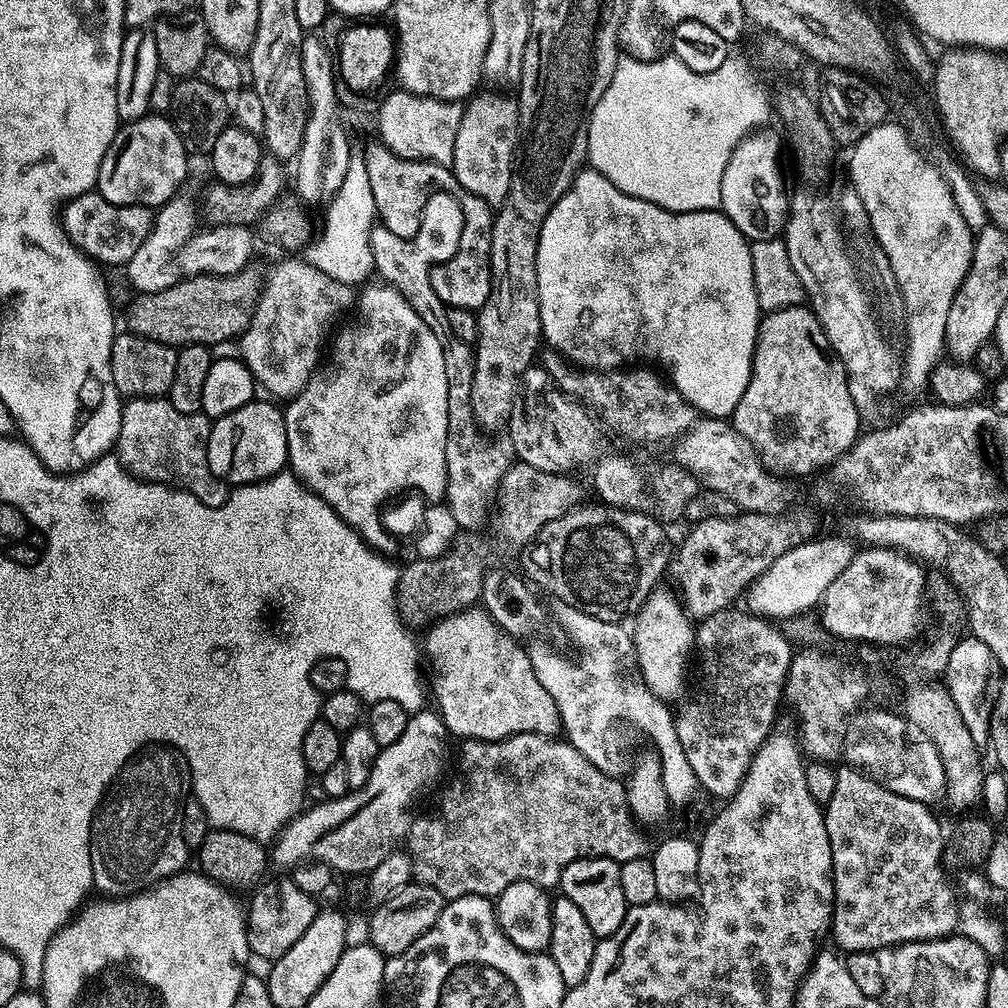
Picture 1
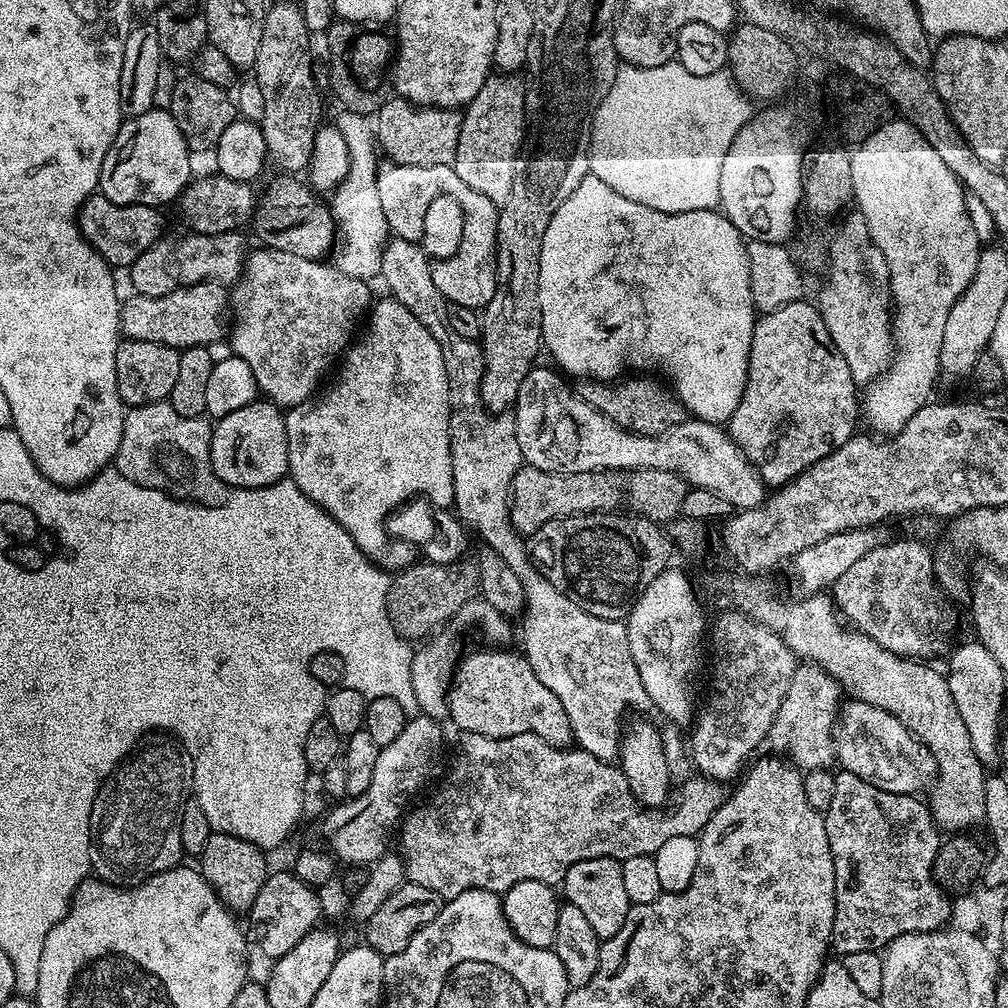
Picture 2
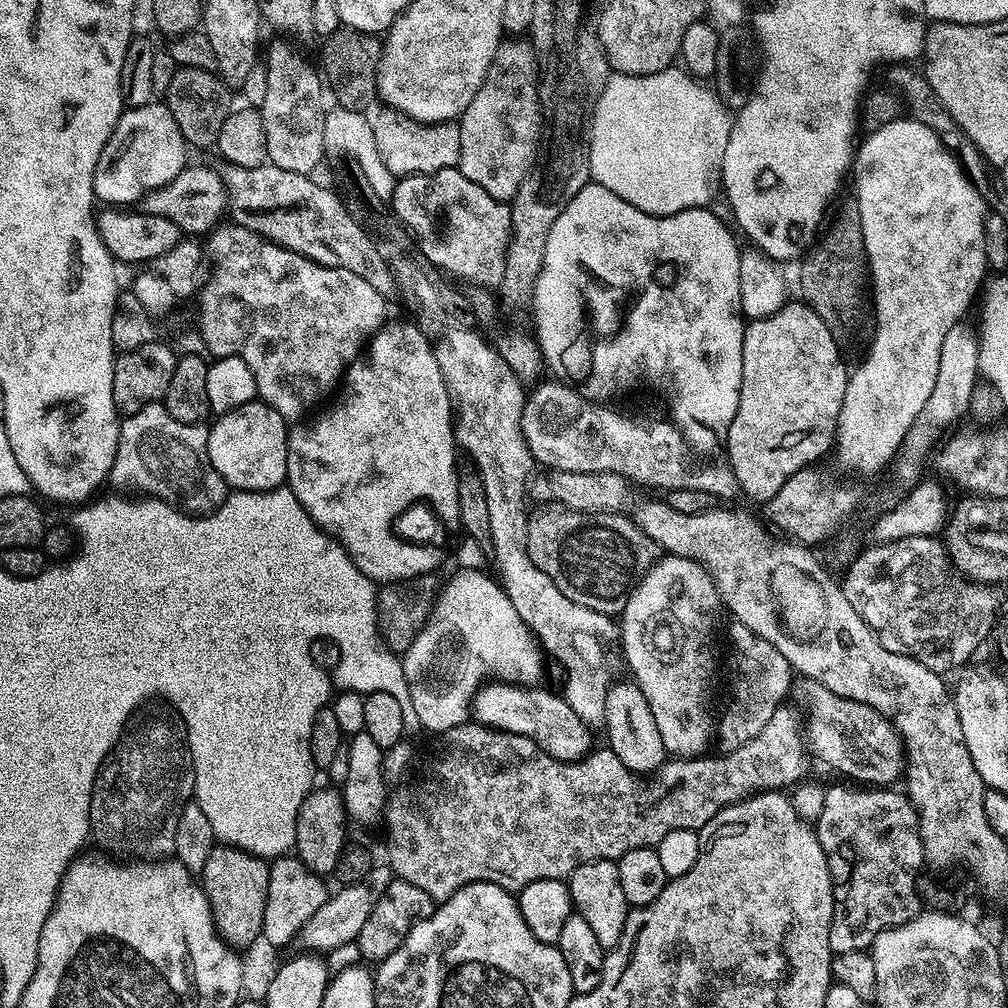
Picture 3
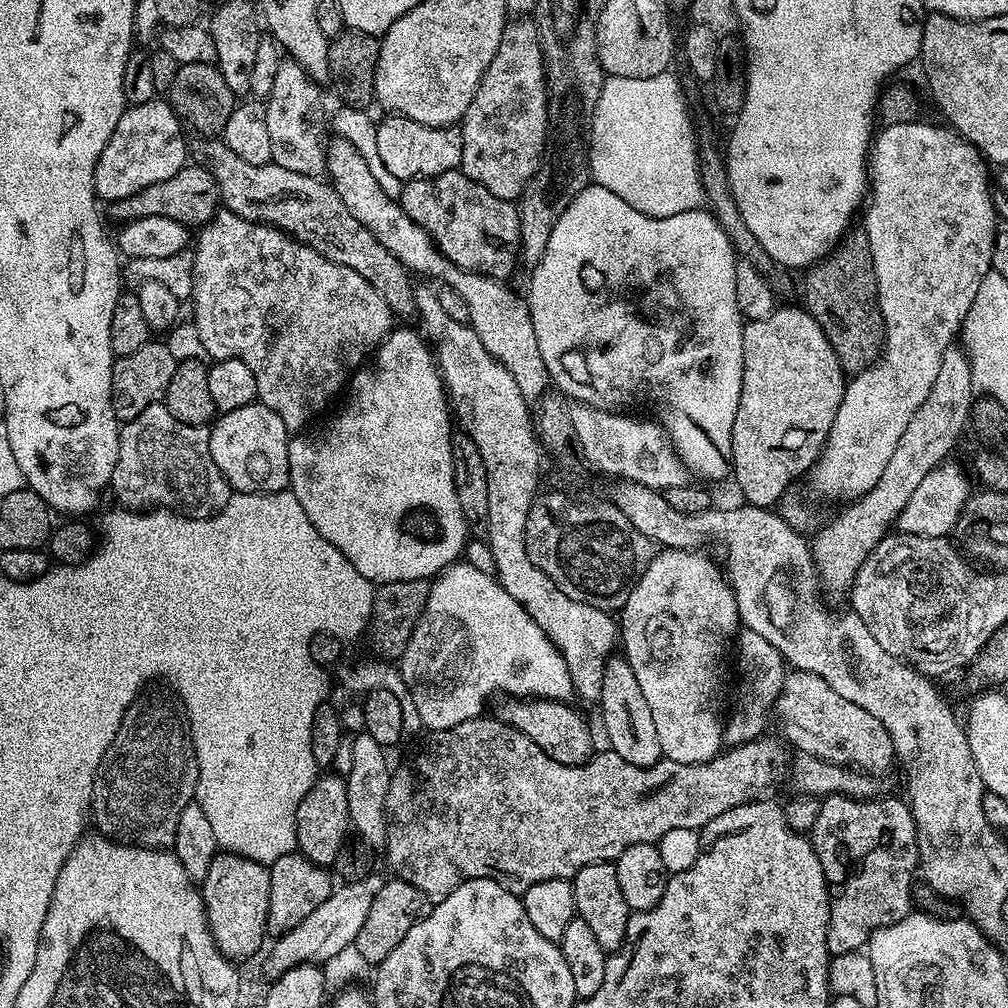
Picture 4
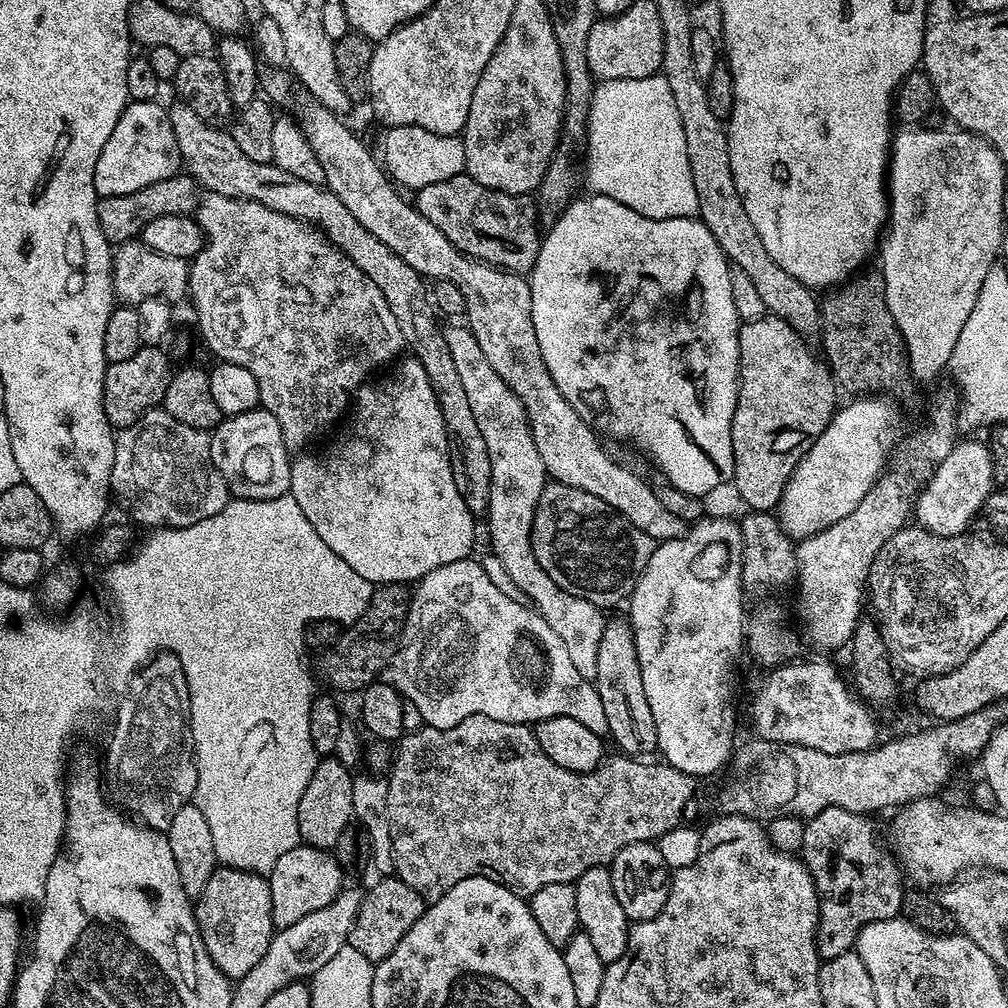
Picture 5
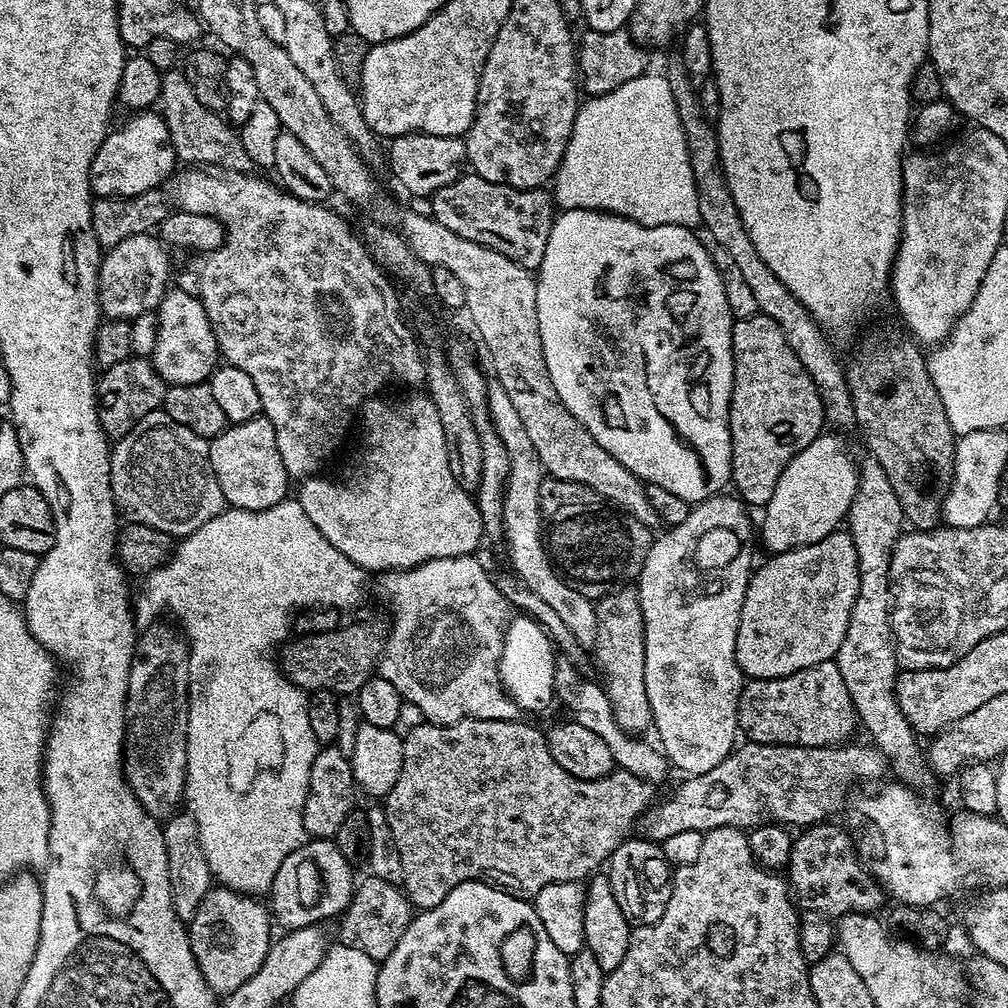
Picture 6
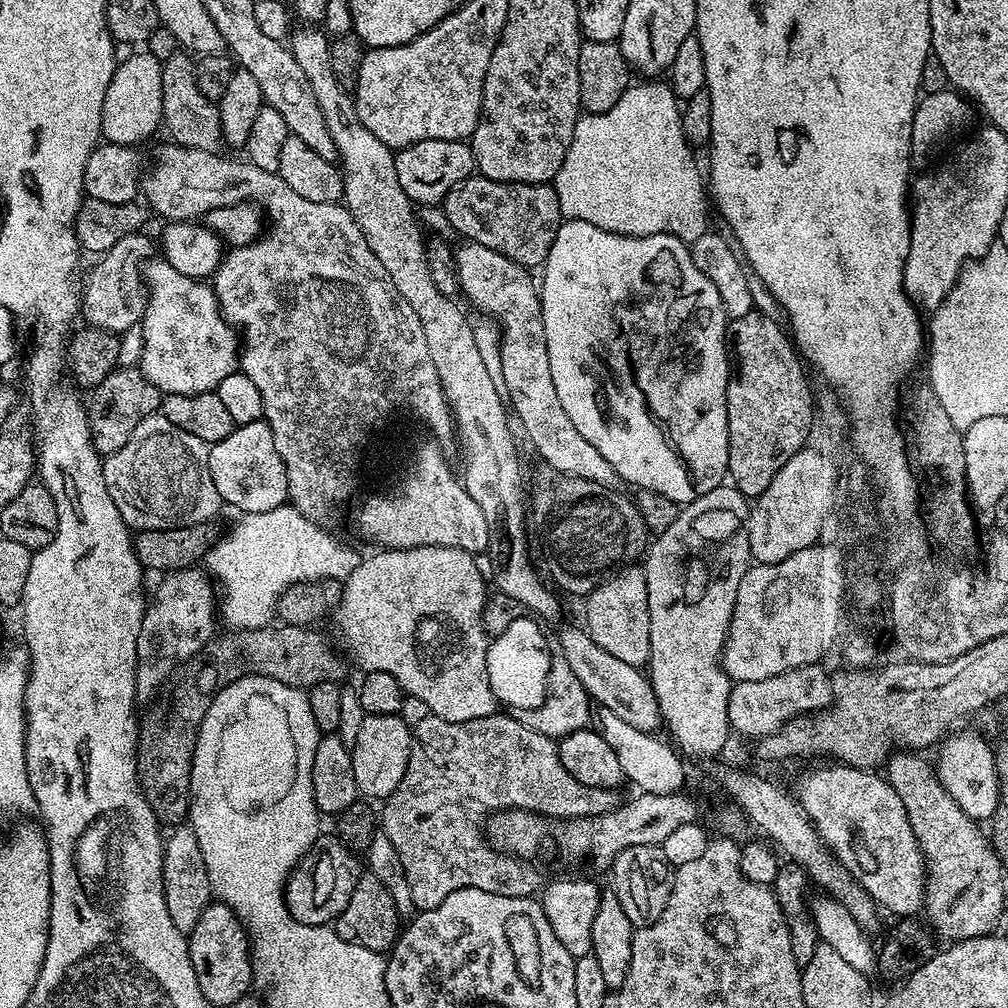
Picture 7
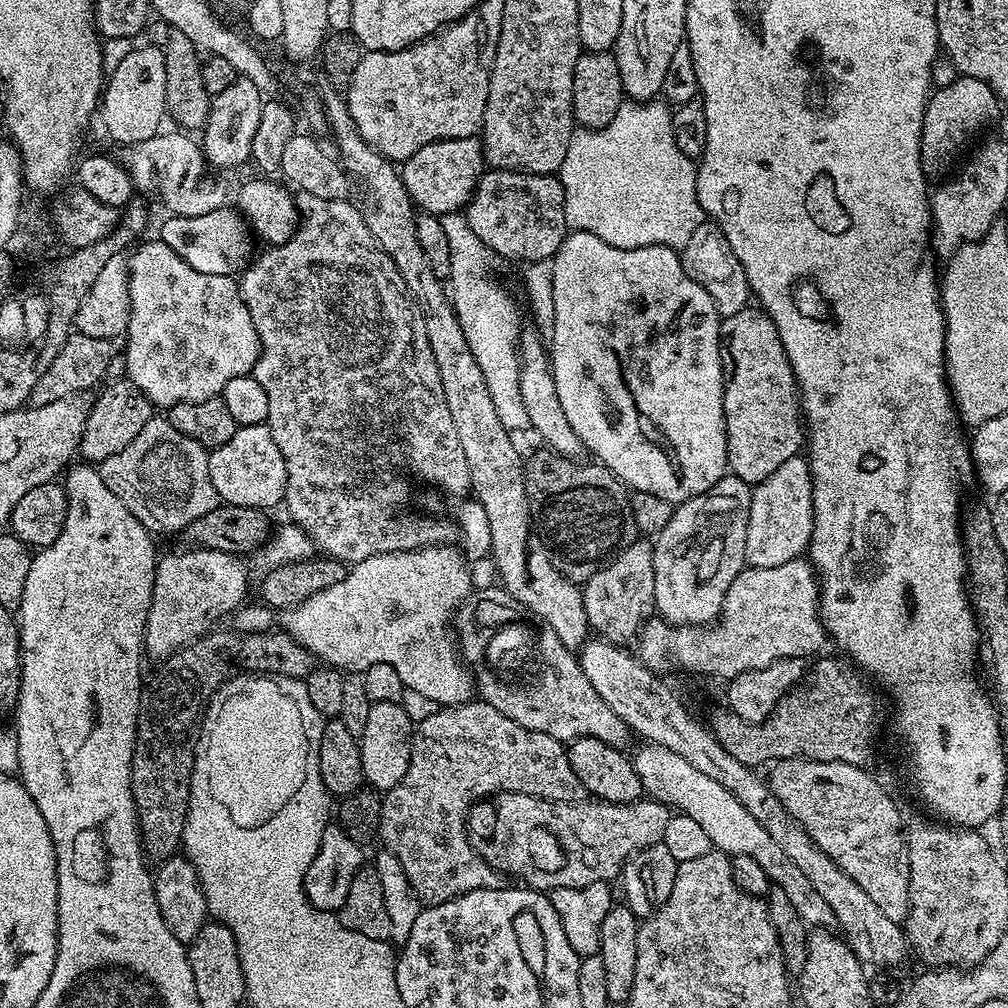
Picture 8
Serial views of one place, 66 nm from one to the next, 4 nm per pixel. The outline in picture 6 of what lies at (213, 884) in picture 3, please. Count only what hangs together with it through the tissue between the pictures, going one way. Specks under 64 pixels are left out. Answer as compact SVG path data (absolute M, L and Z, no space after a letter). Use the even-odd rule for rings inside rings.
M214 886L202 898L194 918L187 925L188 937L194 958L202 970L202 976L215 991L221 996L226 997L232 991L237 990L238 986L258 973L259 968L266 958L266 954L272 949L274 939L274 920L270 915L270 908L267 903L259 904L255 895L246 892L236 892L232 888Z

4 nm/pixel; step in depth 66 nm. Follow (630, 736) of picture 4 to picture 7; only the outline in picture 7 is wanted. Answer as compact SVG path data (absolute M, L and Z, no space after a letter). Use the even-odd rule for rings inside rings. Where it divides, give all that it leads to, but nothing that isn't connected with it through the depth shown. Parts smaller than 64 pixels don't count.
M640 566L623 568L612 574L617 576L609 575L605 584L598 585L585 598L583 623L590 638L607 654L614 655L619 661L644 666L647 665L650 654L650 610L646 594L646 574Z

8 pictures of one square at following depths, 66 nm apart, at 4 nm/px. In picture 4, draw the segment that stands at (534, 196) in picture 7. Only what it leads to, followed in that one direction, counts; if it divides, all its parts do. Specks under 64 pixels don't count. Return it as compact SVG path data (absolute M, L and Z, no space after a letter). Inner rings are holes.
M459 170L454 171L454 172L443 172L442 174L438 174L437 176L430 176L423 180L410 180L410 181L407 181L407 183L403 185L403 188L404 188L404 193L402 193L401 196L398 196L399 204L401 204L404 207L405 214L409 216L409 218L412 219L412 221L415 222L415 224L417 224L418 226L422 226L425 230L427 230L429 234L432 235L432 240L434 241L434 243L436 243L436 247L440 249L440 253L442 253L444 257L446 257L450 262L454 262L460 268L464 269L465 272L480 272L483 276L492 276L496 280L501 281L501 282L507 281L509 279L507 276L510 275L511 272L515 270L516 260L518 264L518 257L520 256L520 210L519 210L519 207L517 207L517 205L513 203L513 201L503 200L502 198L498 198L494 194L490 194L486 190L486 186L482 186L478 182L474 182L472 179L470 179L469 176L467 176L466 173Z

